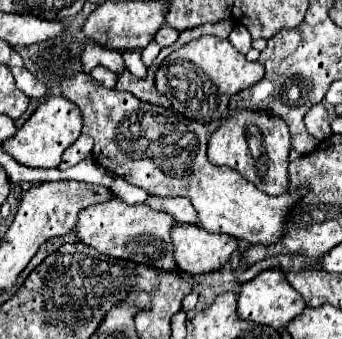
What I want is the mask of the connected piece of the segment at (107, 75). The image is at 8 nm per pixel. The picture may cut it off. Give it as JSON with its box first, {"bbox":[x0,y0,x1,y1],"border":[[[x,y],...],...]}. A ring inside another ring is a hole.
{"bbox":[90,66,118,88],"border":[[[96,66],[90,74],[92,74],[94,80],[98,80],[98,82],[100,82],[102,86],[106,86],[106,88],[114,88],[114,86],[116,86],[118,74],[112,72],[112,70],[108,70],[108,68],[104,68],[104,66]]]}

